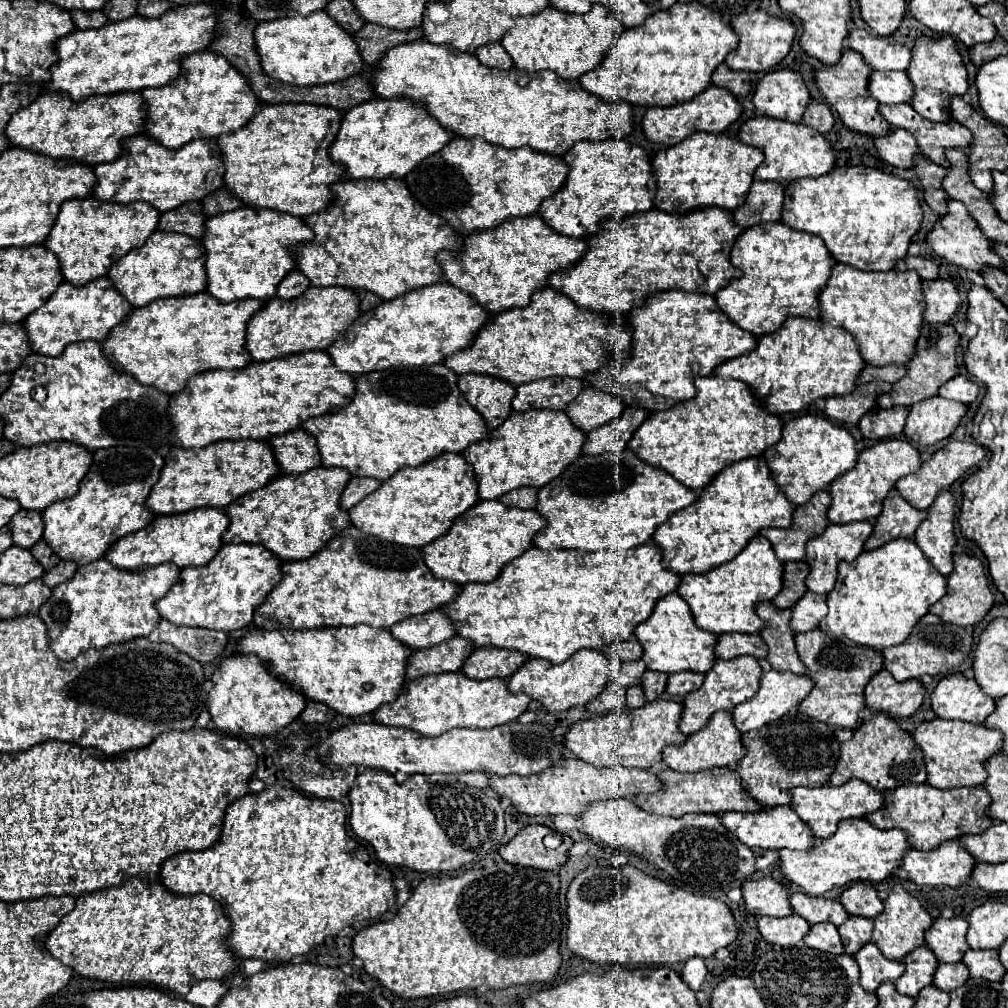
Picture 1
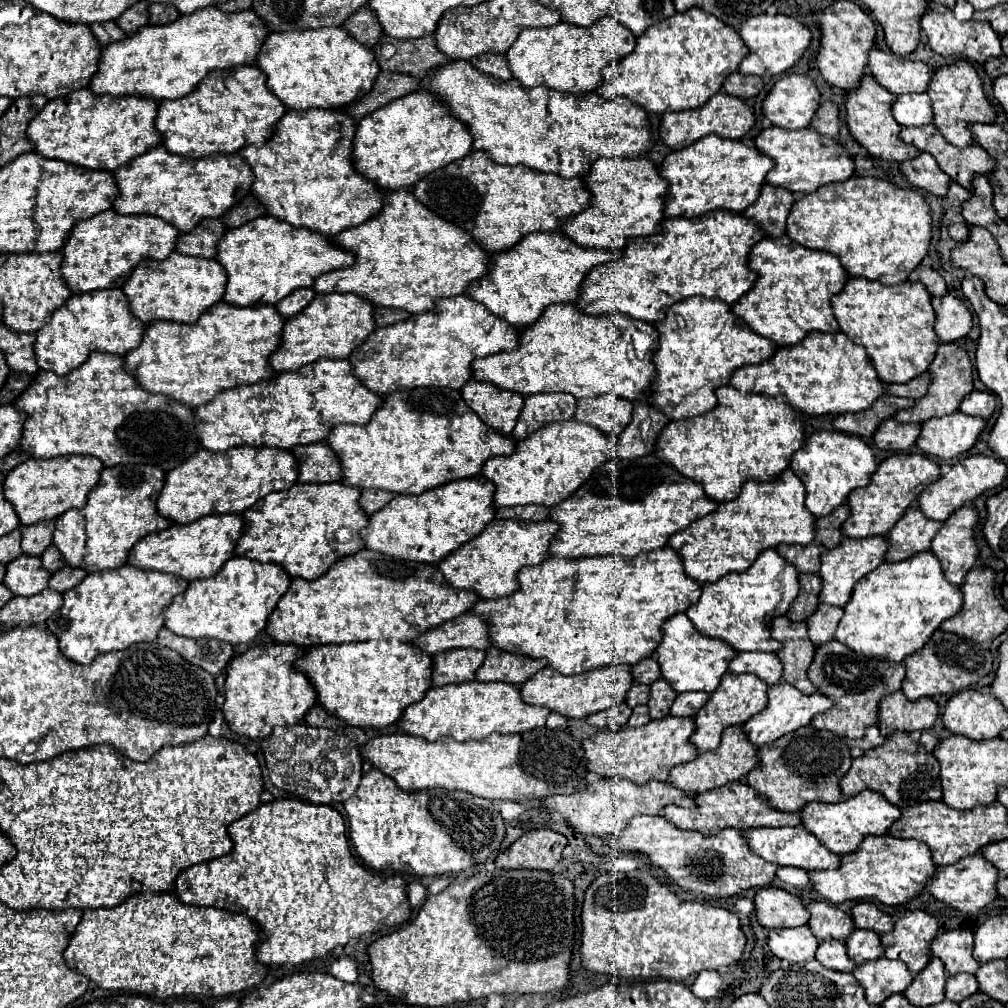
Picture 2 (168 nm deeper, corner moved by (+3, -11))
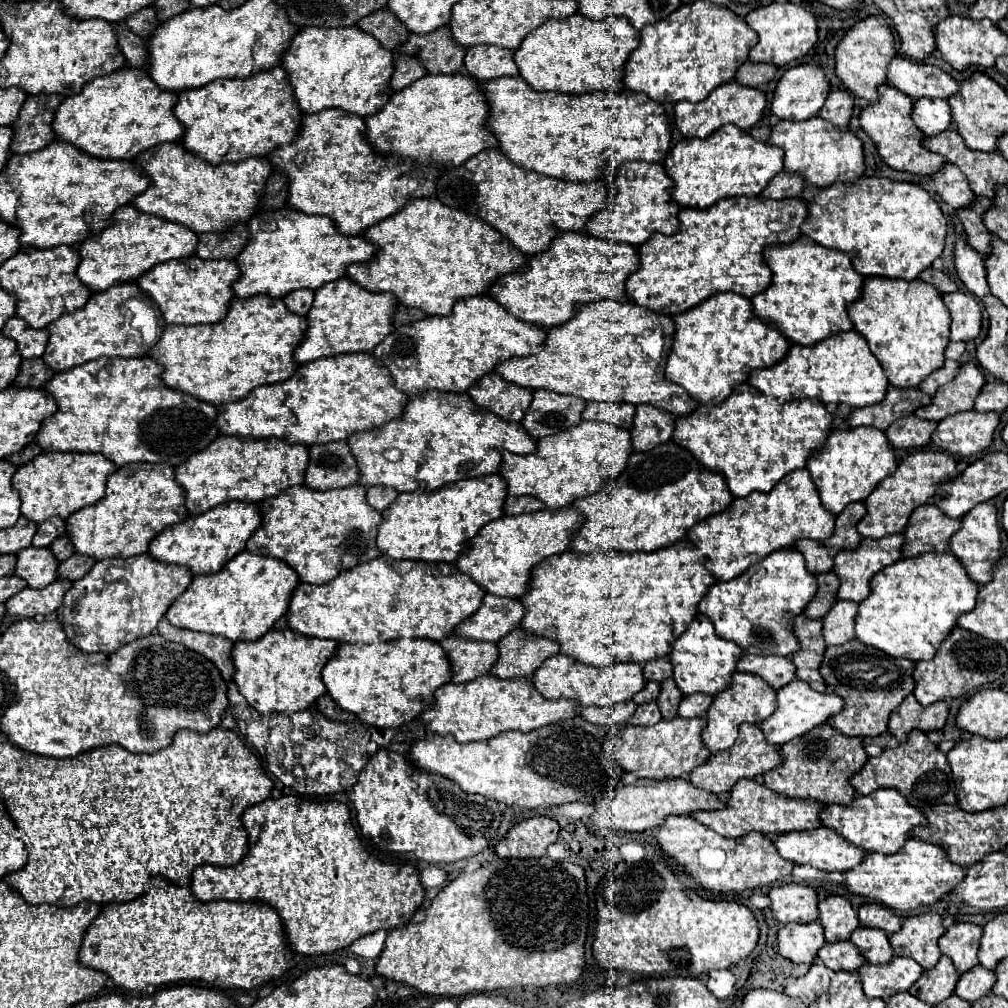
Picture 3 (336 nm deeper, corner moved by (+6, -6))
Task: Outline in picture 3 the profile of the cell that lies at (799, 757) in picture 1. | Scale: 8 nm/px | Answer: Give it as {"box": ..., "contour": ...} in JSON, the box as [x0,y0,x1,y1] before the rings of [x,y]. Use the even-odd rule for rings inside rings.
{"box":[764,723,868,805],"contour":[[[828,723],[808,731],[808,735],[802,735],[792,743],[786,743],[780,747],[780,755],[784,757],[784,765],[768,771],[764,775],[764,785],[792,799],[816,799],[824,805],[848,805],[856,795],[850,785],[850,777],[854,777],[866,765],[864,761],[868,761],[868,753],[864,751],[860,737],[842,735]]]}

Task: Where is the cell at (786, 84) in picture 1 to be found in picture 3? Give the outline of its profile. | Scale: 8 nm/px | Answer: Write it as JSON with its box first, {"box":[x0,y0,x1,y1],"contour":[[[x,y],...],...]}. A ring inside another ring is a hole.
{"box":[772,65,830,121],"contour":[[[796,65],[778,81],[772,113],[780,119],[806,121],[816,117],[830,93],[826,73],[816,65]]]}

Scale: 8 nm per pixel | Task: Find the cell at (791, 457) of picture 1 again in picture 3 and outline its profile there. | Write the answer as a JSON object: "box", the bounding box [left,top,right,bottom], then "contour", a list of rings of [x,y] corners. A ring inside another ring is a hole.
{"box":[808,427,898,515],"contour":[[[856,427],[848,431],[832,431],[824,449],[810,457],[808,471],[820,491],[820,499],[828,511],[838,515],[848,503],[866,501],[870,491],[898,467],[894,447],[884,431],[876,427]]]}

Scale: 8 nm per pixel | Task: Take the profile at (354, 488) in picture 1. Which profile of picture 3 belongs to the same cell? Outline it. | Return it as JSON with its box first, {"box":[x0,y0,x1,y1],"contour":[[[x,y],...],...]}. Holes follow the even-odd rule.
{"box":[366,487,398,511],"contour":[[[368,487],[366,489],[366,501],[378,511],[388,509],[396,497],[398,497],[398,491],[394,487]]]}

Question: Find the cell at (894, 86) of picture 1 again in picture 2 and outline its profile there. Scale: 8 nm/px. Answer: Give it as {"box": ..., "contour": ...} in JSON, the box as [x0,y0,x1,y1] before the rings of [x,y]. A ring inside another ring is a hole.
{"box":[891,94,933,126],"contour":[[[899,94],[891,104],[891,112],[901,126],[923,126],[933,120],[931,100],[927,94]]]}

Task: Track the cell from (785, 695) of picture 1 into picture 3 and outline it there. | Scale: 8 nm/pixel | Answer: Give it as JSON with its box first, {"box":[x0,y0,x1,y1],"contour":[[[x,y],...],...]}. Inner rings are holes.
{"box":[760,679,844,745],"contour":[[[800,679],[788,683],[786,687],[778,689],[778,711],[774,711],[772,717],[768,717],[764,723],[760,723],[760,729],[764,731],[766,739],[772,745],[784,745],[788,741],[792,741],[794,737],[800,737],[804,733],[808,733],[812,727],[824,725],[830,717],[834,717],[836,713],[842,711],[844,707],[844,699],[836,693],[816,693],[814,689],[810,689],[808,683],[802,683]]]}

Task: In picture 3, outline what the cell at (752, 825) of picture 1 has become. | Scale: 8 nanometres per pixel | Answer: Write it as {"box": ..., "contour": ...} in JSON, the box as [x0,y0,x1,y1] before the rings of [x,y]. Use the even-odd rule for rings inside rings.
{"box":[776,827,866,873],"contour":[[[820,827],[814,831],[806,831],[806,833],[792,831],[788,835],[780,835],[776,839],[776,849],[788,861],[794,861],[798,865],[812,865],[812,867],[816,867],[820,871],[828,871],[828,873],[830,871],[850,871],[866,855],[864,849],[852,845],[850,841],[846,841],[842,835],[838,835],[834,829],[828,829],[828,827]]]}

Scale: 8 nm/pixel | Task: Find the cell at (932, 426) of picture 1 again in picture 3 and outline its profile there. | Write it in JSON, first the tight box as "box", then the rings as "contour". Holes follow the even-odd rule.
{"box":[932,411,1000,457],"contour":[[[964,411],[938,423],[932,443],[952,455],[968,457],[982,453],[994,441],[994,431],[1000,423],[1000,413]]]}

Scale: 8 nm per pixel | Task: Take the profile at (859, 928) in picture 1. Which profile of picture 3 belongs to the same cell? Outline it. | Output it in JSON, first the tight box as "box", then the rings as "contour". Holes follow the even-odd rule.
{"box":[850,927,894,963],"contour":[[[858,927],[852,933],[850,941],[860,949],[860,953],[868,959],[868,963],[890,963],[894,957],[888,935],[882,929]]]}

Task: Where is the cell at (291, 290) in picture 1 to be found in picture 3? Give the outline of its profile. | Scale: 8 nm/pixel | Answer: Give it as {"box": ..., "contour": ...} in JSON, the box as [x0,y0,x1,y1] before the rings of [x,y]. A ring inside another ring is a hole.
{"box":[284,291,314,315],"contour":[[[292,291],[284,297],[284,303],[286,307],[296,313],[296,315],[308,315],[310,307],[312,307],[312,301],[314,301],[314,291]]]}

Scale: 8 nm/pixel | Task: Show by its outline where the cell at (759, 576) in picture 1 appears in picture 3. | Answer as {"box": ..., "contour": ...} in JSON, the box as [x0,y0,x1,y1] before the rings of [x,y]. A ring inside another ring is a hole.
{"box":[698,549,816,657],"contour":[[[780,549],[768,555],[764,561],[752,565],[740,577],[730,581],[716,581],[706,593],[706,597],[700,601],[698,609],[714,623],[716,633],[720,633],[724,639],[738,643],[746,653],[792,657],[792,653],[800,649],[800,643],[794,635],[794,619],[806,609],[806,605],[812,601],[814,595],[816,595],[816,577],[806,569],[806,559],[802,557],[802,553],[796,549]]]}

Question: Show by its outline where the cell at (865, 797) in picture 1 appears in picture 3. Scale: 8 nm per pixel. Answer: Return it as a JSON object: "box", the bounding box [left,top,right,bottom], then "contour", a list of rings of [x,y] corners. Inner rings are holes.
{"box":[822,789,928,853],"contour":[[[882,789],[872,795],[858,795],[850,805],[828,805],[822,811],[822,825],[838,831],[850,843],[860,845],[866,851],[896,853],[912,837],[912,829],[928,825],[928,821],[924,813],[912,807],[900,791]]]}

